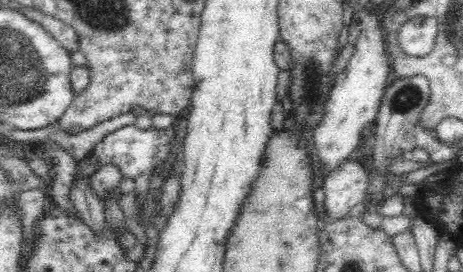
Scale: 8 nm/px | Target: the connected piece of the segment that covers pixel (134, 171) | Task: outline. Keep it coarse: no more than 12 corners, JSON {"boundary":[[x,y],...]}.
{"boundary":[[133,124],[90,149],[96,169],[113,165],[122,179],[157,173],[175,132]]}

